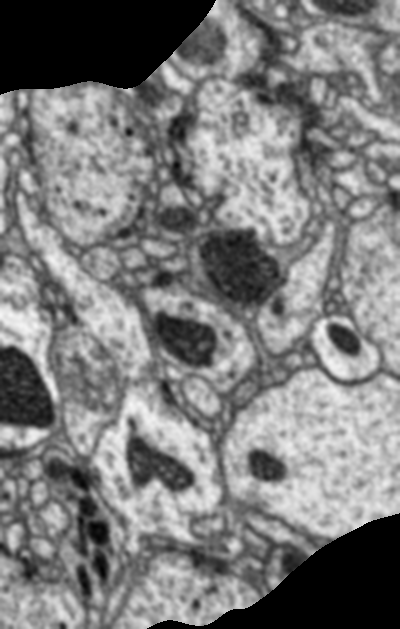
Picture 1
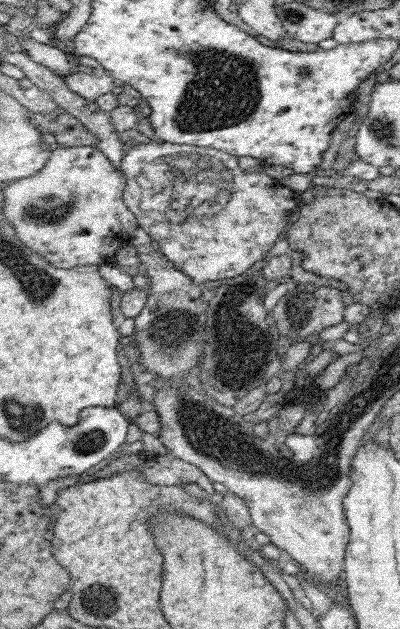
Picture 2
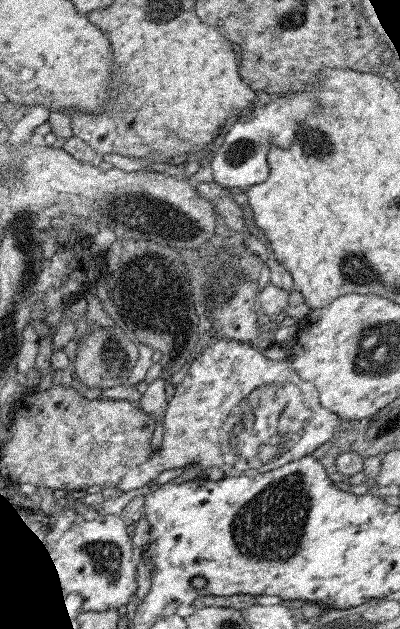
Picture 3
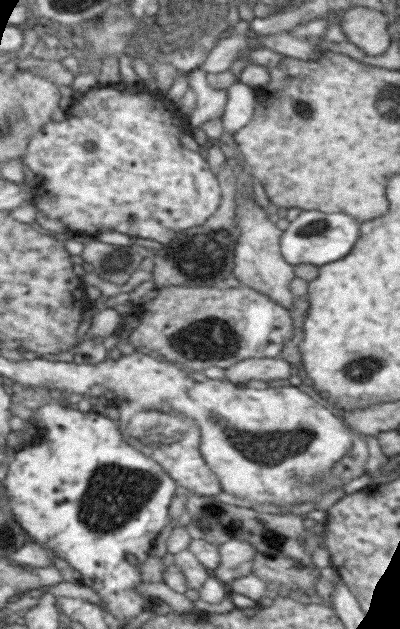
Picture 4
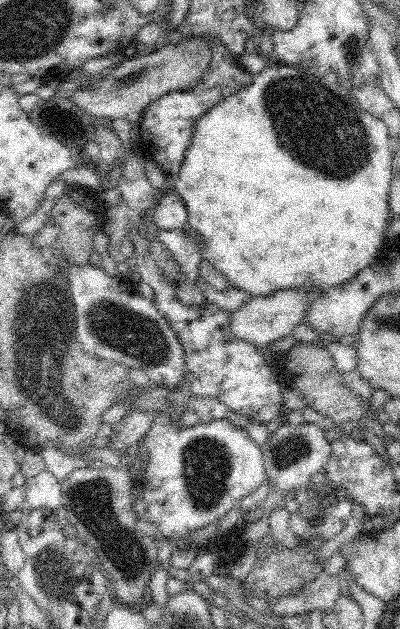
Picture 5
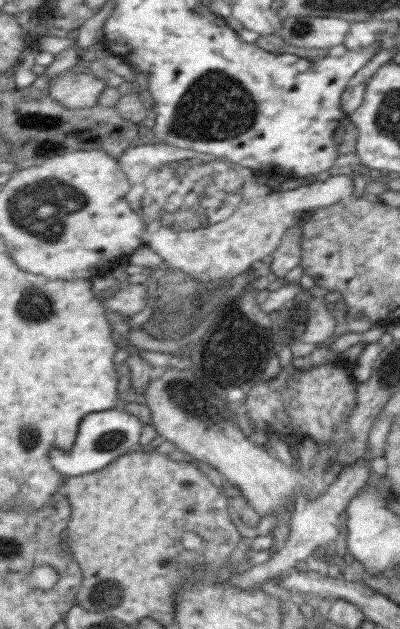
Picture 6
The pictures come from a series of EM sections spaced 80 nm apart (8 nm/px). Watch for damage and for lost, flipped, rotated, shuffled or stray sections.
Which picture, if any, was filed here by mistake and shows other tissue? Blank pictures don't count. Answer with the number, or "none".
5

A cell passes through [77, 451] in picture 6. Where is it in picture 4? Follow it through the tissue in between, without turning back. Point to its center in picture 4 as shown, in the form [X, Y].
[316, 238]

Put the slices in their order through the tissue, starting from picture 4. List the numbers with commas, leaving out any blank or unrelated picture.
4, 1, 6, 3, 2

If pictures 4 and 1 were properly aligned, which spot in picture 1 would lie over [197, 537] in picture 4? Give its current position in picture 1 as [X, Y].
[44, 480]

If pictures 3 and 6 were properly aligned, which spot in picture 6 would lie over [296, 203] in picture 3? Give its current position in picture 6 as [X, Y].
[70, 378]

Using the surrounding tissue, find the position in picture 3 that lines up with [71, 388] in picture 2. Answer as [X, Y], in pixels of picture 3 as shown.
[291, 192]

